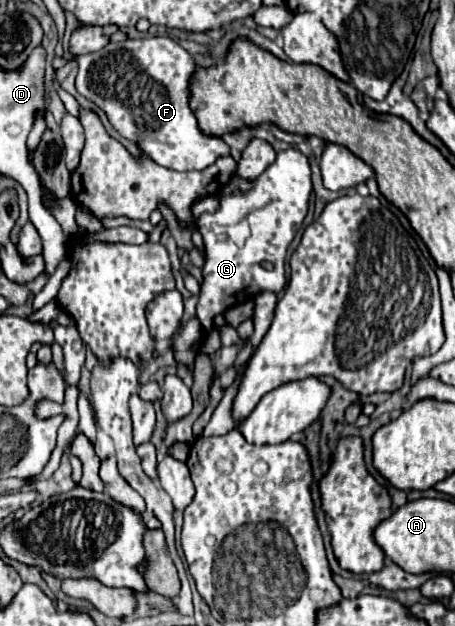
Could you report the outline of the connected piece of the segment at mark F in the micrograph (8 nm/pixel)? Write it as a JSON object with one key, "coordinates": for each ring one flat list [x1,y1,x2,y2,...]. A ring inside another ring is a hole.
{"coordinates":[[170,37,108,43,96,53,78,57,78,67,76,89,104,109,114,129,134,141,158,165,176,171,194,171,206,169,218,157,230,155,224,139,206,137,198,131,186,99,186,87,196,63]]}

